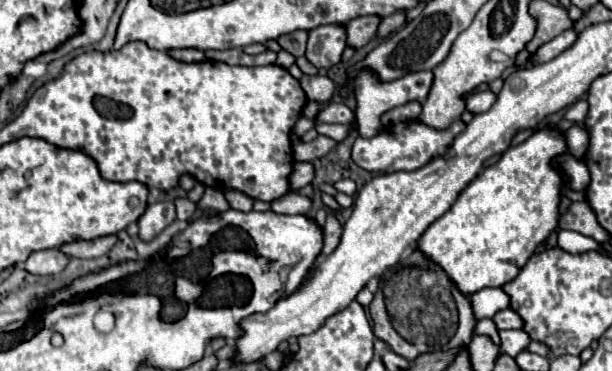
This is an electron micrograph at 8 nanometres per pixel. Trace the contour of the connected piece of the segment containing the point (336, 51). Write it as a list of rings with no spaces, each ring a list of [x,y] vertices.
[[[336,25],[316,27],[308,33],[306,59],[318,69],[330,69],[332,65],[340,63],[344,47],[346,47],[344,27],[336,27]]]

